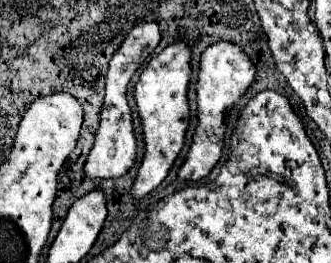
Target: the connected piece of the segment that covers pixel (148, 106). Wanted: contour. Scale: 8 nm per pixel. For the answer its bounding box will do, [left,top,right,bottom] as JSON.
[130,43,190,199]

